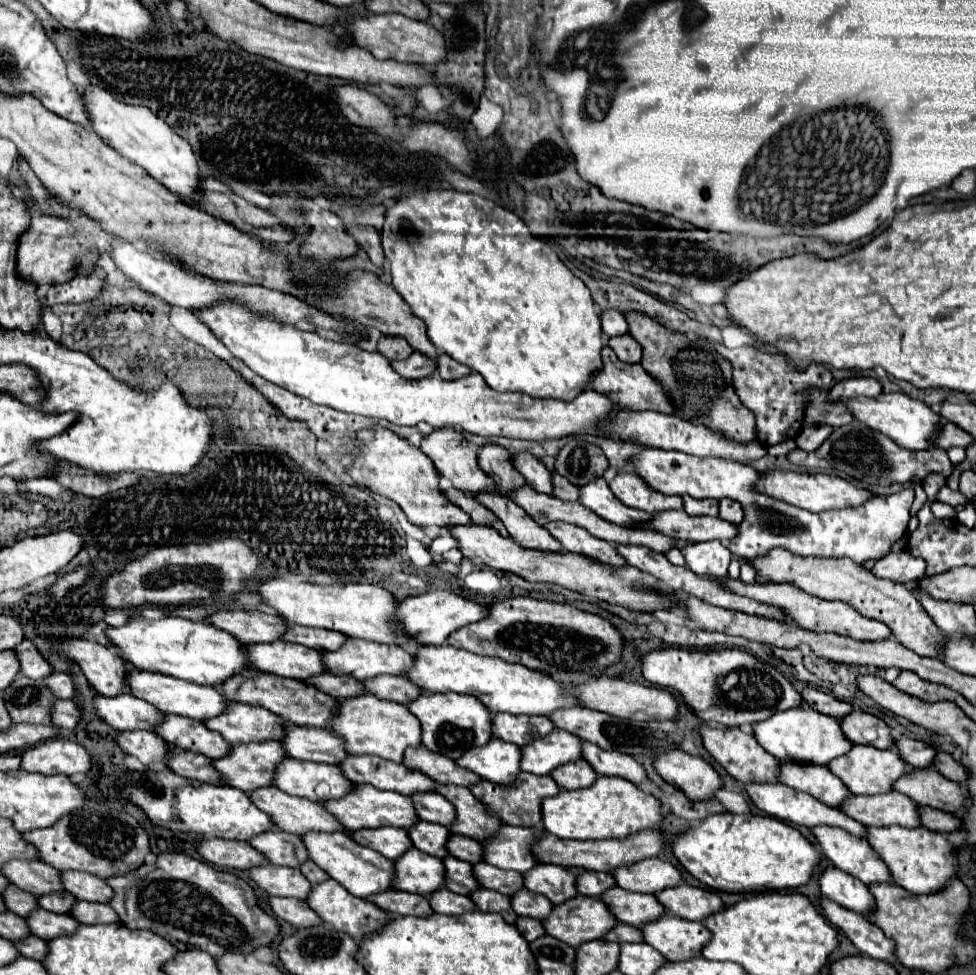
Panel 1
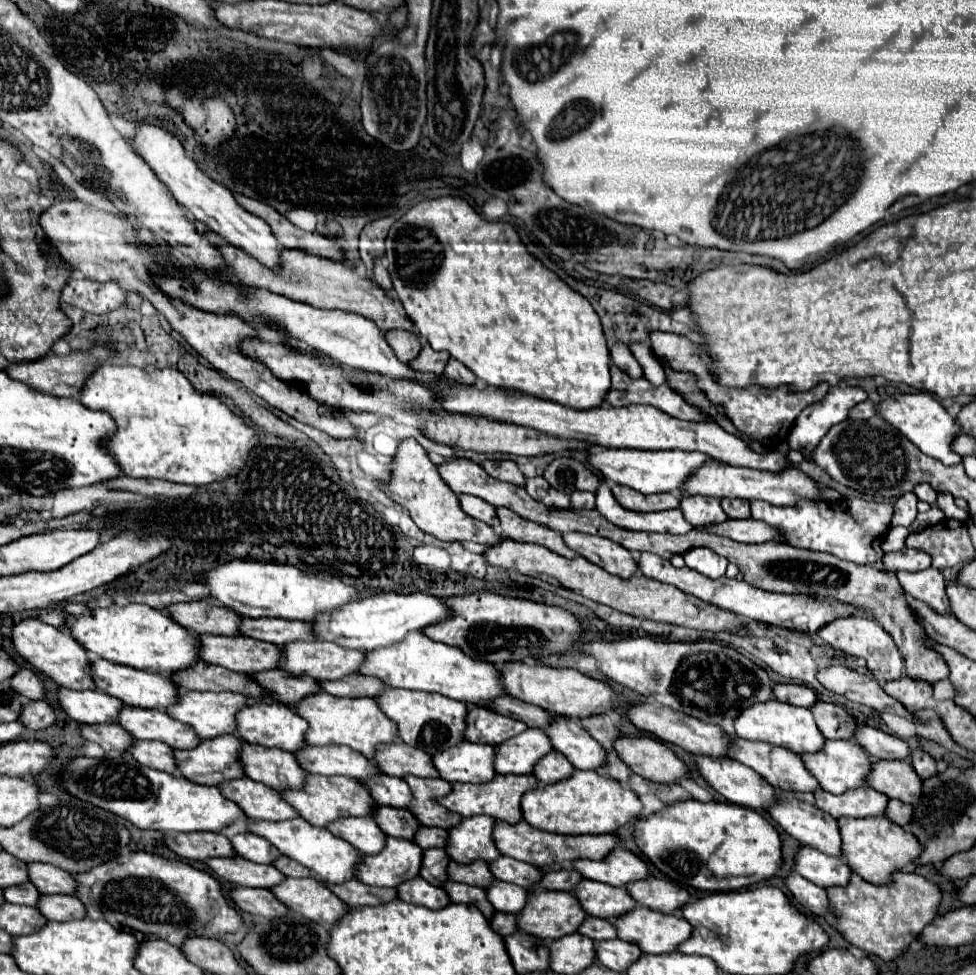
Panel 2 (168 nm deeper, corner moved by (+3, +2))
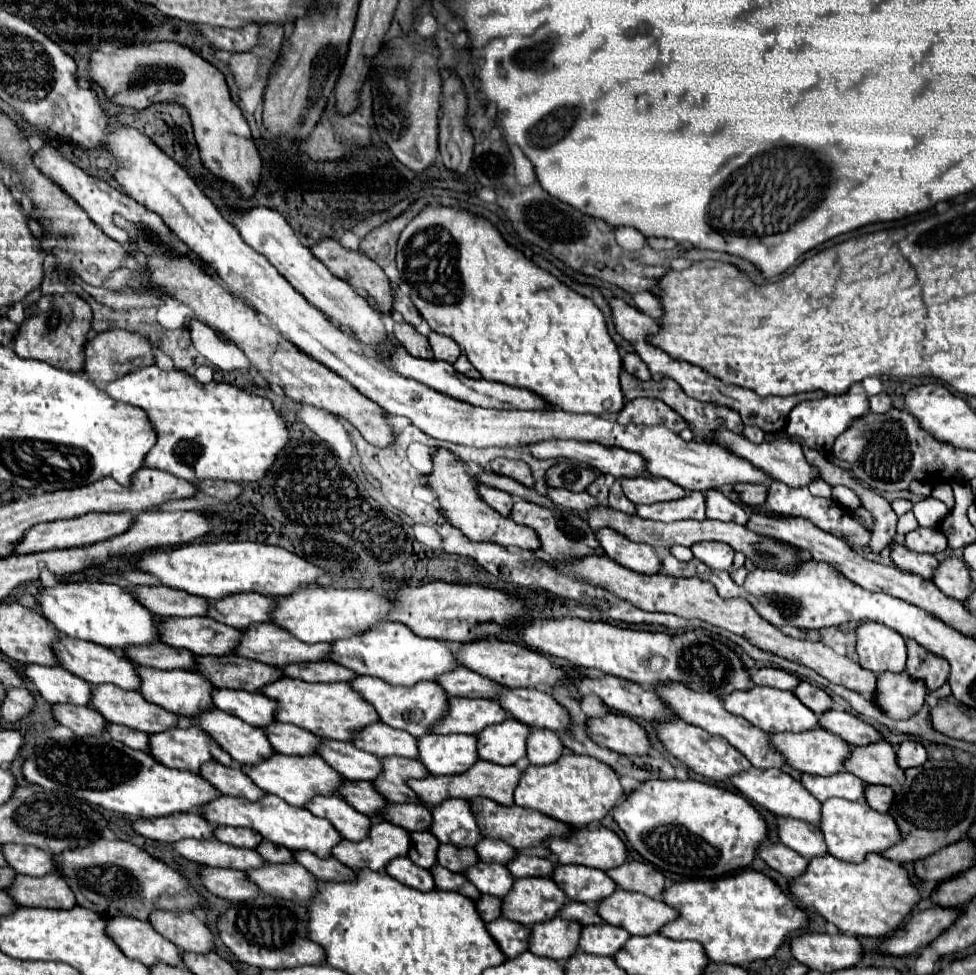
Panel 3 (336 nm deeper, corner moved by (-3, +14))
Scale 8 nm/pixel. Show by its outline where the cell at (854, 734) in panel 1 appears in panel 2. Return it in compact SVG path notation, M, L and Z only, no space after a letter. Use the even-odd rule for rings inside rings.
M817 701L811 711L815 715L817 727L827 739L853 739L853 733L859 729L857 719L841 705Z

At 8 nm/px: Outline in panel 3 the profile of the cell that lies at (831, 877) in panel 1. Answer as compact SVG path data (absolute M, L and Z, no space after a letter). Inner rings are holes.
M777 817L777 835L781 843L785 843L787 847L791 847L807 859L827 855L823 833L817 825L791 817Z

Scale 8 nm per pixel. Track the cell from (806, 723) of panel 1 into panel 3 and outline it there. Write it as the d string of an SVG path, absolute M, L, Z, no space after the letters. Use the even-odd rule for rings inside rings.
M751 687L747 691L729 693L723 699L723 705L729 713L745 717L751 725L755 725L767 733L781 733L781 731L799 733L799 731L817 727L817 715L811 709L803 707L791 691L781 691L781 689L773 689L773 687Z

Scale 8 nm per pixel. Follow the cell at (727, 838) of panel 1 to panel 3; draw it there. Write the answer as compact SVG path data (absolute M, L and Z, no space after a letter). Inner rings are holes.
M649 779L637 789L629 791L621 805L613 809L613 819L625 833L633 851L637 851L653 867L681 875L687 879L715 879L727 871L735 871L751 865L757 855L759 843L767 839L767 827L763 817L753 805L729 789L701 783L701 781L679 781L679 779Z

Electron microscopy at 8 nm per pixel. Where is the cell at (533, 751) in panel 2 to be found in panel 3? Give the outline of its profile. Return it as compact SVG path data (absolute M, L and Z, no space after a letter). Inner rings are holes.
M507 719L499 725L491 725L477 733L479 737L479 757L497 765L515 765L517 759L525 757L525 741L531 727Z

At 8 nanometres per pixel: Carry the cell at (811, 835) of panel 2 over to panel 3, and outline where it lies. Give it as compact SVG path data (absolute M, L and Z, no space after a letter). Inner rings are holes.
M747 769L743 773L737 773L735 777L731 777L731 785L749 801L765 807L767 811L781 815L781 817L793 817L793 819L801 819L807 823L819 823L819 807L821 803L807 793L807 789L803 789L803 785L793 779L791 775L783 773L781 769Z

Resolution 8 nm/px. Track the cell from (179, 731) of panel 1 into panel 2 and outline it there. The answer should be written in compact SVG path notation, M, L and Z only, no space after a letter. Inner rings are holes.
M123 707L117 723L125 727L135 739L155 739L171 745L173 749L193 749L197 745L197 733L191 725L185 725L173 717L167 717L165 711Z

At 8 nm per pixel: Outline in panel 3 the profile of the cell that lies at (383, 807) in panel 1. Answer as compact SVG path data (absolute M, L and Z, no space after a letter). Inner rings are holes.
M273 753L269 759L263 759L255 765L241 765L241 767L243 767L243 773L251 777L255 785L259 785L259 789L263 789L265 793L277 795L279 799L295 807L305 807L305 803L315 795L333 795L343 781L343 777L335 769L331 769L319 755L291 757L291 755Z

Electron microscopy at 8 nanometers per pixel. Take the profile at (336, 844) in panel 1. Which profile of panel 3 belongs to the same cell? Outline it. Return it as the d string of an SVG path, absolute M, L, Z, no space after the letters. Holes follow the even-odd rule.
M219 795L211 805L203 805L201 809L203 817L215 825L231 825L231 827L249 827L261 833L267 841L275 845L295 849L307 849L319 857L331 857L333 845L341 841L339 833L335 833L335 827L321 817L315 817L307 809L295 809L293 805L287 805L285 801L279 801L279 797L263 795L259 801L247 801L245 797L231 797L231 795Z

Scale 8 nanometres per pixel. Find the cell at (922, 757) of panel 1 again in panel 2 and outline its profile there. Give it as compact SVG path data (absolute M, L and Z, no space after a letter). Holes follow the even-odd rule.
M859 727L855 733L855 741L873 757L873 759L897 759L897 761L909 761L911 747L907 741L885 733L875 727Z

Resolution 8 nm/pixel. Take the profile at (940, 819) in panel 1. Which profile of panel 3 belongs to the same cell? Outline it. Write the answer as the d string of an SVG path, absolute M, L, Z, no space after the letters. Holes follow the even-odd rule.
M867 785L865 799L867 799L867 805L871 805L871 809L875 809L879 813L887 813L887 809L893 803L893 791L889 787L881 787L881 785Z

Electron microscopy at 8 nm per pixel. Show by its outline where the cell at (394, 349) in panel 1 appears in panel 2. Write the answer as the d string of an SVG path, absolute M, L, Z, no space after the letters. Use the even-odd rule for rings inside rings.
M395 329L395 331L387 331L385 333L385 341L389 343L389 347L393 349L395 357L403 363L411 361L413 357L417 357L421 345L419 345L419 339L417 339L417 333L411 333L411 331L401 331L401 329Z

